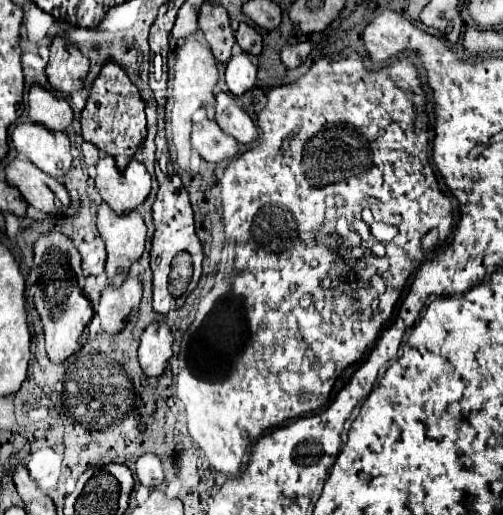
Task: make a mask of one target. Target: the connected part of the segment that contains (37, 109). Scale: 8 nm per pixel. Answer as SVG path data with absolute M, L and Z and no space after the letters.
M33 84L29 88L29 120L47 126L49 130L65 130L73 122L73 110L65 98L57 98L55 94L41 88L39 84Z

